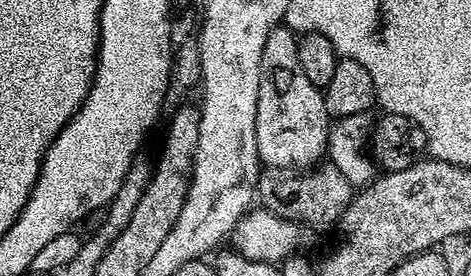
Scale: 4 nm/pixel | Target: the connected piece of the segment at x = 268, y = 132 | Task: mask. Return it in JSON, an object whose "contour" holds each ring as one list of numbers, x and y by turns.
{"contour":[[285,26,274,28,272,34,268,34,268,42,264,42,260,62,260,98,256,102,256,150,259,161,266,168,309,170,327,155,332,117,326,108,323,89,312,86,308,74,304,74,304,66,300,66,298,42,296,33]]}

